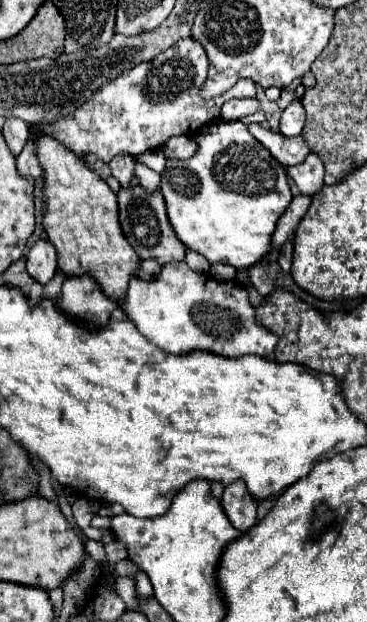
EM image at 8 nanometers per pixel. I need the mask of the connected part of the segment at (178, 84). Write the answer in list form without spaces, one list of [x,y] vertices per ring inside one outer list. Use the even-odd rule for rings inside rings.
[[[180,39],[176,47],[170,47],[156,55],[152,61],[130,67],[116,79],[104,83],[96,89],[84,107],[80,105],[76,113],[62,115],[52,123],[36,123],[32,137],[18,155],[20,175],[38,179],[42,175],[42,165],[36,157],[36,141],[42,135],[54,137],[76,157],[84,159],[94,153],[100,161],[110,163],[116,155],[130,153],[138,155],[150,149],[160,149],[170,137],[176,135],[196,135],[202,125],[208,125],[220,117],[220,107],[232,97],[254,97],[256,85],[252,79],[240,79],[232,89],[214,97],[202,99],[198,91],[208,77],[208,57],[204,47],[192,39]]]

